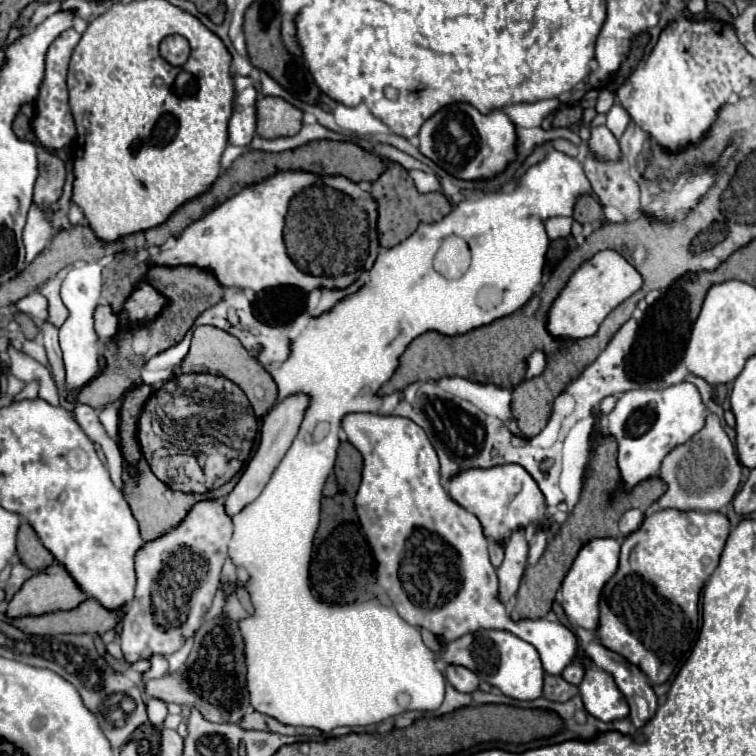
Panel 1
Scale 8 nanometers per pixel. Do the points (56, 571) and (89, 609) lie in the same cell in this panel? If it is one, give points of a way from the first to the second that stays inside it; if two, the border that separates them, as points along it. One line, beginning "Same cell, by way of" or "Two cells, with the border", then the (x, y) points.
Two cells, with the border (14, 619), (24, 616), (41, 616), (42, 614), (52, 612), (68, 611), (77, 608), (87, 597)

